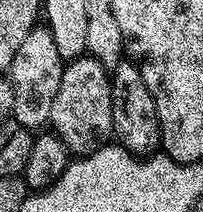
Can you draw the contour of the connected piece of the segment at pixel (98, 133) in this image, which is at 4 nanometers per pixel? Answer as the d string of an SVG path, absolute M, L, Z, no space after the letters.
M90 57L70 60L64 66L57 97L53 97L49 127L53 134L67 146L72 156L92 155L97 148L104 146L113 135L113 101L111 100L111 76L108 68L102 67L96 59Z

